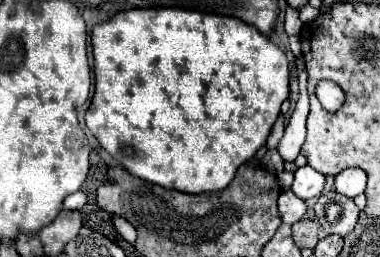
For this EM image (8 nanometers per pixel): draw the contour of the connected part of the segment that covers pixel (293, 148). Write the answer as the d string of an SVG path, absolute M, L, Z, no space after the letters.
M295 58L297 64L297 78L299 78L299 100L295 104L295 110L291 112L291 118L285 126L285 134L277 146L283 160L293 162L299 156L299 150L305 140L305 118L309 114L309 96L307 96L307 72L301 58Z

